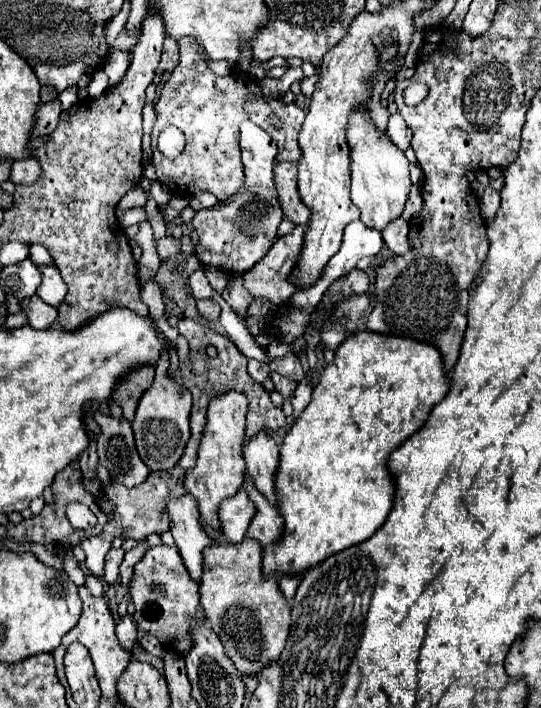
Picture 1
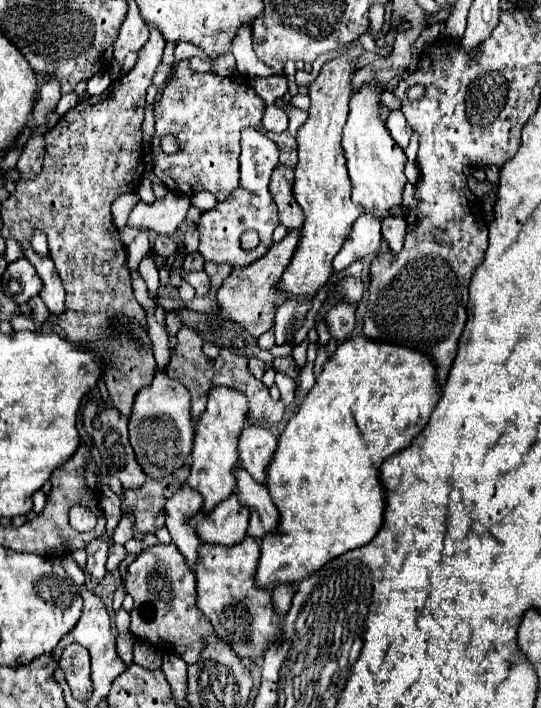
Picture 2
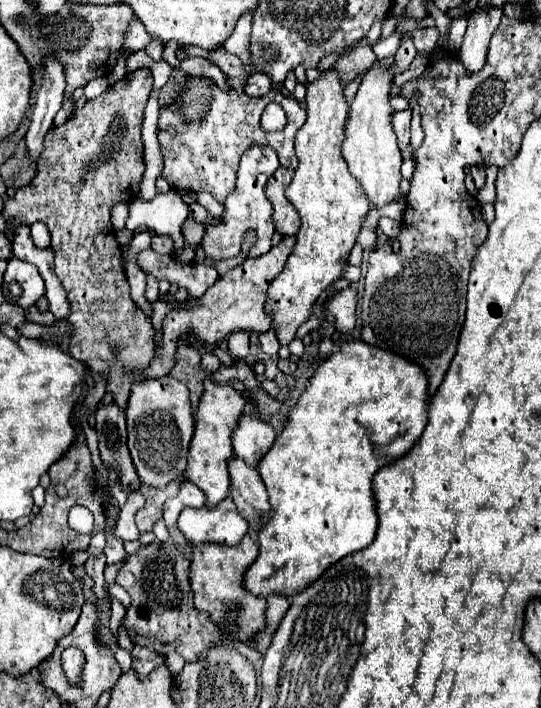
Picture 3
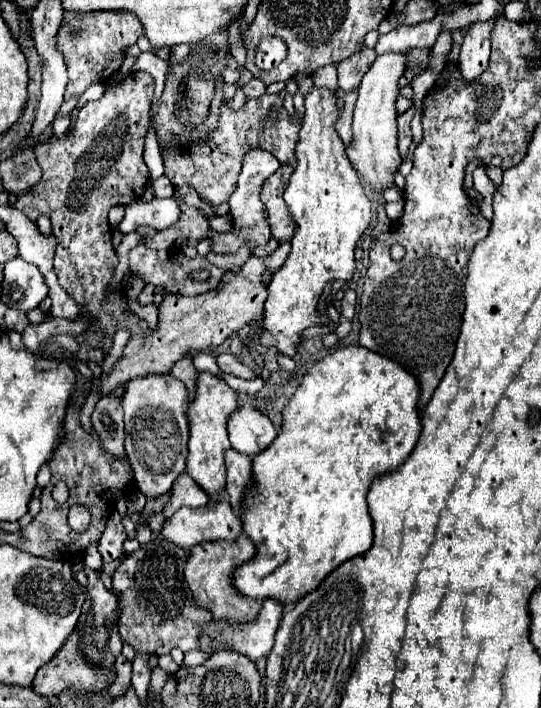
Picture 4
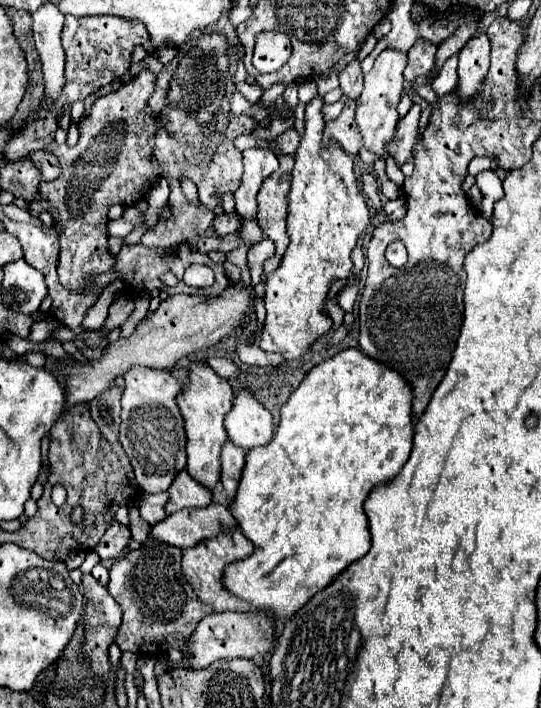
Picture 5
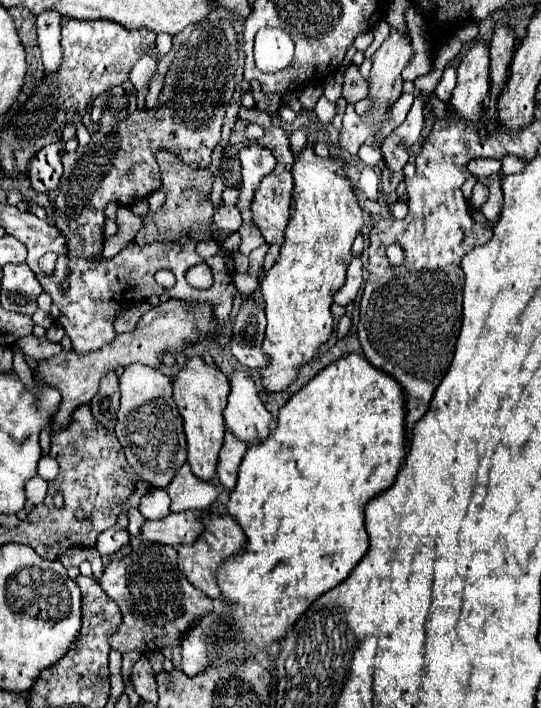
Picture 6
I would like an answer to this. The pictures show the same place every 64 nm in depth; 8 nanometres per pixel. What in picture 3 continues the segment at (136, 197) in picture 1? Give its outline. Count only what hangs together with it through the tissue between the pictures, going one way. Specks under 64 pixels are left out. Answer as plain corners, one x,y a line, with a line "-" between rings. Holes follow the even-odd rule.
118,202
112,208
112,224
114,224
114,228
122,230
124,224
126,224
126,218
128,218
128,202

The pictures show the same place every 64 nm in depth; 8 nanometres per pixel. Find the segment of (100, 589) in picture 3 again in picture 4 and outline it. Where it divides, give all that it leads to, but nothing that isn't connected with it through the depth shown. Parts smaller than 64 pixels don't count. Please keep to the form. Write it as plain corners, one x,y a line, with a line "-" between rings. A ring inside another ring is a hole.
84,568
86,576
88,576
88,594
90,594
90,600
92,600
92,608
94,608
94,626
96,626
96,632
92,634
94,636
94,642
98,646
98,650
104,650
106,642
108,642
108,626
114,618
114,612
118,608
118,600
116,596
112,596
100,576
98,576
98,570
92,570
92,568

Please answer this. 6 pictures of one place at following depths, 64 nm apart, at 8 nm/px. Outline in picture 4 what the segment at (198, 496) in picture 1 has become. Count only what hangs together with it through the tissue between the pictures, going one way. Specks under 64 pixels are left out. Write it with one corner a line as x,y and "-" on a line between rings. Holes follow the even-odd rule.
200,372
198,376
198,390
196,398
190,402
188,416
190,416
190,442
188,442
188,458
186,458
186,474
212,498
218,500
220,494
226,490
226,468
224,468
224,454
230,450
228,442
228,420
230,414
238,410
238,396
236,392
218,376
208,372

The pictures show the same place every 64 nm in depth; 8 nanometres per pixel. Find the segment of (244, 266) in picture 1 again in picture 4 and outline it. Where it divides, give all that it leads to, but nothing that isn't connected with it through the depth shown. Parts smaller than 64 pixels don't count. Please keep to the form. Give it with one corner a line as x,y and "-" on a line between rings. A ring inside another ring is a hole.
256,148
256,150
252,150
244,156
244,166
242,166
242,172
238,176
238,186
228,200
232,230
230,232
212,232
210,234
210,240
212,240
212,250
210,252
214,252
214,254
234,254
242,244
248,244
250,250
268,244
272,234
270,234
270,224
268,224
268,216
266,216
266,206
260,200
260,190
262,190
266,178
270,174
274,174
278,168
280,168
280,162
268,150

